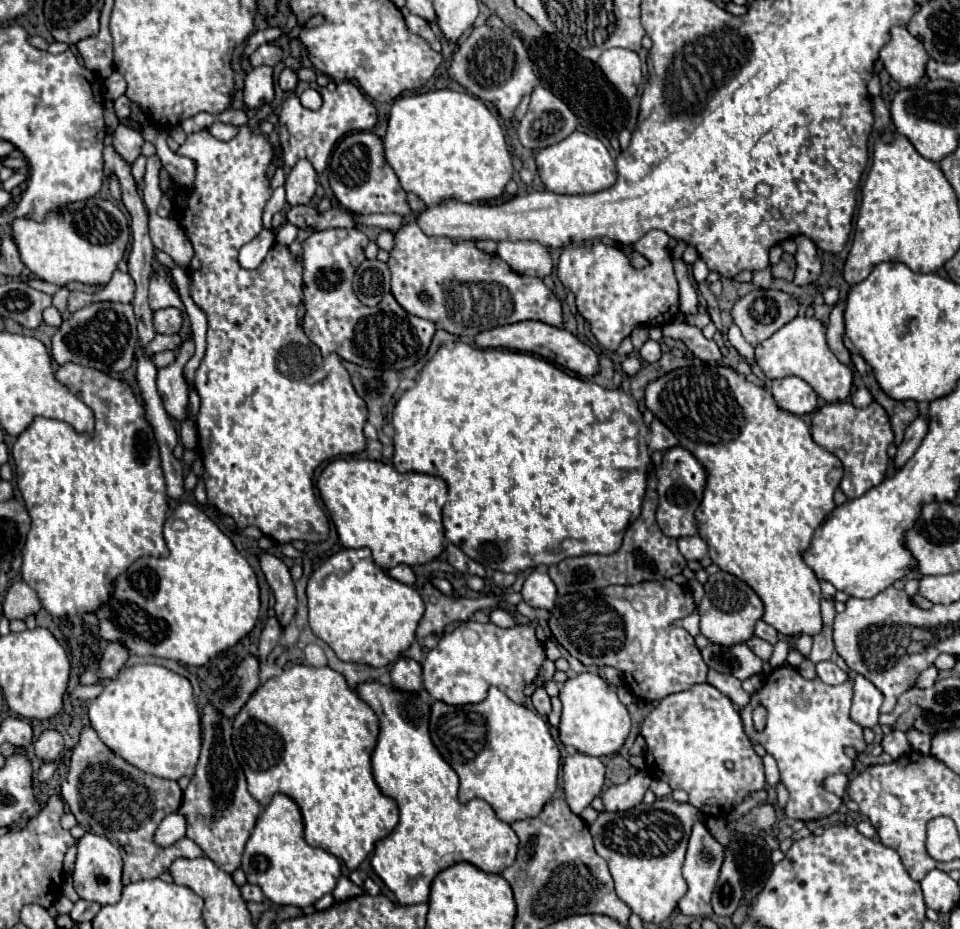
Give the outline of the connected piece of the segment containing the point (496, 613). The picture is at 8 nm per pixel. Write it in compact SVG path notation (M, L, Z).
M500 608L495 609L490 614L490 621L495 625L504 628L513 627L516 624L511 615Z

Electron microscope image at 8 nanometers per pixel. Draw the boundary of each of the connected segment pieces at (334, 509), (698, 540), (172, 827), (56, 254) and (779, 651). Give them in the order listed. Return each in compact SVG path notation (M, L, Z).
M334 459L318 477L318 491L336 525L340 543L350 549L368 547L374 563L382 569L404 565L424 565L440 557L444 551L442 507L446 503L448 485L444 479L424 473L398 473L392 465L370 459Z
M700 535L678 539L678 547L688 561L702 561L708 555L708 545Z
M170 813L162 819L154 839L156 843L160 843L160 847L168 847L178 839L182 839L184 833L186 833L186 819L180 813Z
M90 197L66 205L64 209L48 215L44 223L32 219L16 219L12 223L14 239L20 249L22 263L38 277L58 287L78 281L90 287L108 283L118 263L124 257L130 241L130 227L124 213L102 197Z
M786 637L786 639L782 639L782 641L778 641L778 643L776 643L776 647L774 647L774 651L772 651L772 657L770 657L770 661L768 661L772 669L782 667L782 665L786 663L786 649L788 649L788 641L790 641L790 637Z

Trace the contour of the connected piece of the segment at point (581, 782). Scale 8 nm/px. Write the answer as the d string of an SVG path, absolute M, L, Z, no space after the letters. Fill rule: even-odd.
M572 753L564 759L562 779L568 805L580 815L604 787L604 763L592 755Z

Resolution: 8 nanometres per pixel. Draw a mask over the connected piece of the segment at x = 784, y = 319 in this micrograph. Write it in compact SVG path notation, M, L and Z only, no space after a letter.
M756 289L740 297L732 307L732 321L740 327L744 339L756 347L792 321L798 313L798 301L774 289Z

